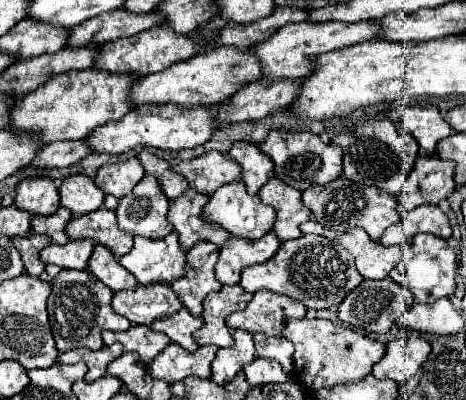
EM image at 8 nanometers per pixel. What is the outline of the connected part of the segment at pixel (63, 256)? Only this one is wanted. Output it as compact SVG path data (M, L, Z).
M84 238L84 240L70 240L64 246L58 244L48 244L42 252L40 258L44 264L56 264L60 268L74 268L74 270L84 270L88 266L88 258L92 254L94 242Z

